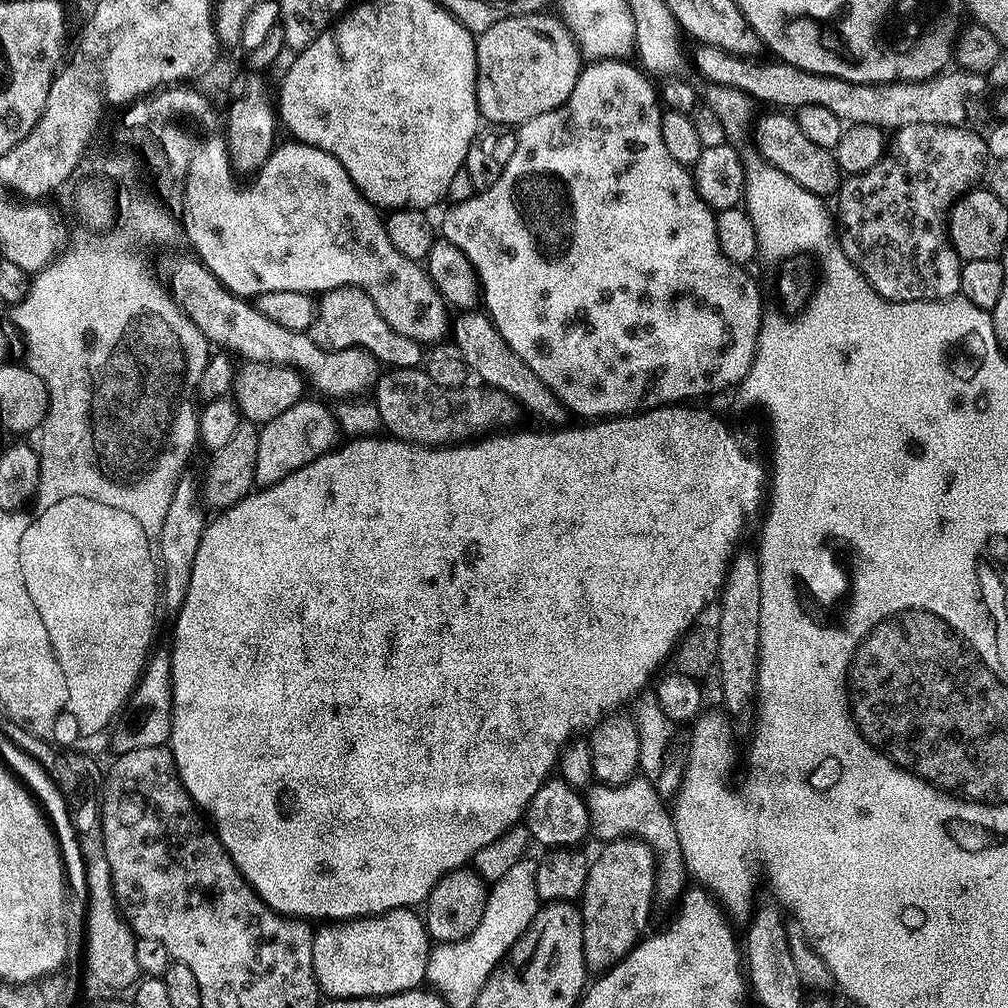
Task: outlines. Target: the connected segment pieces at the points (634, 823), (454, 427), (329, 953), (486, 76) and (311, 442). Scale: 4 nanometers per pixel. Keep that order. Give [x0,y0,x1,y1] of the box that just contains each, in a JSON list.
[[586,778,690,897],[374,367,514,446],[312,908,432,999],[475,11,582,126],[255,398,338,486]]

